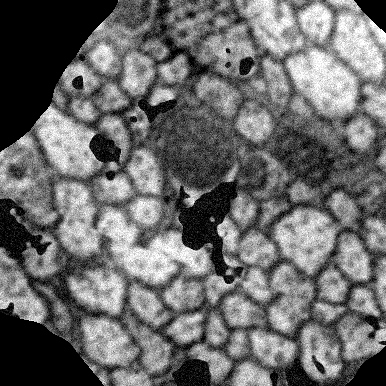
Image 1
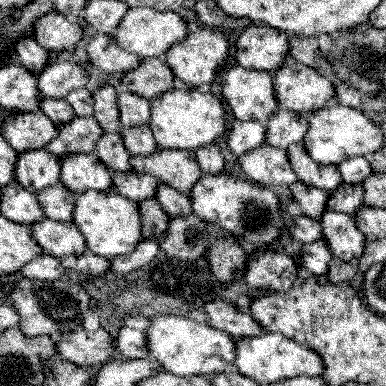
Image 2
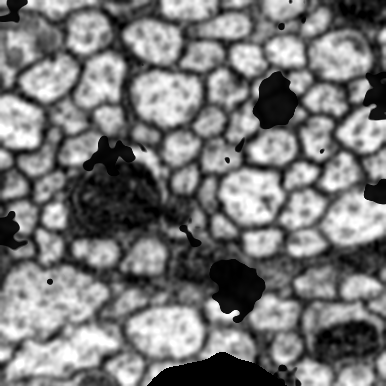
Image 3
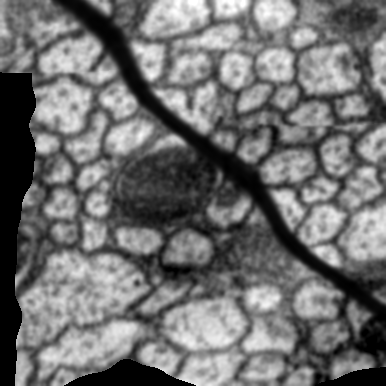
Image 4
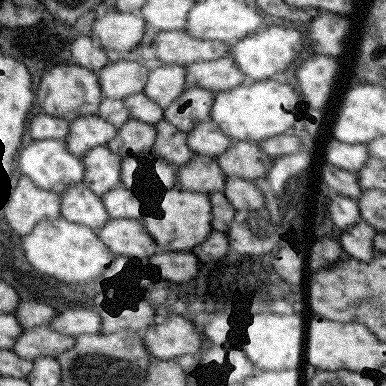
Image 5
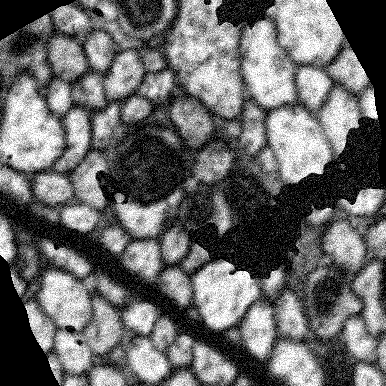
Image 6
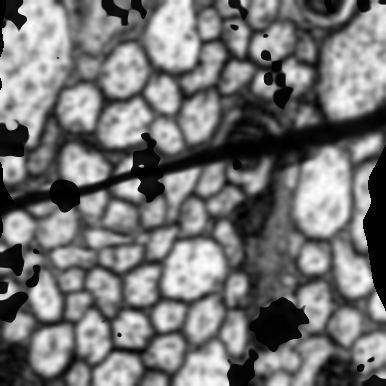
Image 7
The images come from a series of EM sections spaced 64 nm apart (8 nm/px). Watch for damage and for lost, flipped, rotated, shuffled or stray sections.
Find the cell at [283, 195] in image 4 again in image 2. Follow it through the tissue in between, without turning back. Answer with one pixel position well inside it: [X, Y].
[110, 224]

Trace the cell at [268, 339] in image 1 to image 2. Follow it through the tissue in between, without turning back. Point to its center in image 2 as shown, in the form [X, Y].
[23, 132]

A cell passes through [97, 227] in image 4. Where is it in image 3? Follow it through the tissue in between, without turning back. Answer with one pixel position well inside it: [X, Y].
[51, 246]

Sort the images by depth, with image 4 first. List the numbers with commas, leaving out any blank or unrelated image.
4, 3, 5, 1, 6, 7, 2

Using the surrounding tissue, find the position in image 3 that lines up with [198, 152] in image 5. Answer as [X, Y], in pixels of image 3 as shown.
[226, 131]

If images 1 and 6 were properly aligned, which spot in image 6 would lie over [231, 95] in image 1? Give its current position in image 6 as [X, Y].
[203, 122]

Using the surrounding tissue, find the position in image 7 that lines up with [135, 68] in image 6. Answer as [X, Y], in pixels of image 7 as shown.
[287, 36]

